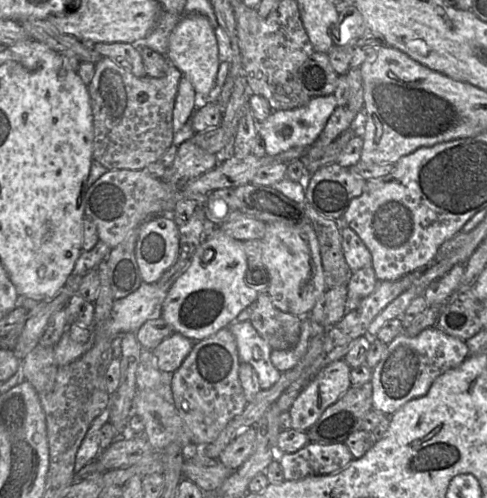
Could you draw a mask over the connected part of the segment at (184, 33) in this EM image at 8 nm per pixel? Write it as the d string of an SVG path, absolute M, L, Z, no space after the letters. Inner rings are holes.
M184 14L170 35L167 58L194 86L196 93L209 95L216 84L220 65L214 27L201 14Z

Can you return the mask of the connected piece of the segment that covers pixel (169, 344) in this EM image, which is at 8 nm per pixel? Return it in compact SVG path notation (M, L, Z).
M173 333L152 350L161 372L174 373L191 352L194 341L180 333Z

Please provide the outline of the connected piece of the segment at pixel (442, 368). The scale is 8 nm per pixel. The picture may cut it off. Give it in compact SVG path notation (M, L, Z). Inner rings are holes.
M428 327L416 336L408 336L404 331L390 343L372 370L373 409L391 416L411 399L425 395L434 380L446 371L459 366L469 356L466 341Z

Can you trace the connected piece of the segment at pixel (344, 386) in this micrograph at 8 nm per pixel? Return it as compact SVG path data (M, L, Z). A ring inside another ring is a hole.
M343 359L321 369L289 408L291 429L306 432L311 428L326 408L351 387L350 371L350 366Z

